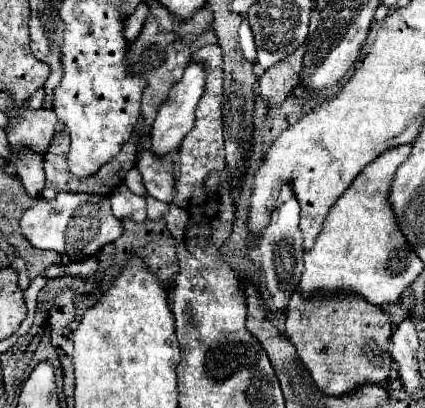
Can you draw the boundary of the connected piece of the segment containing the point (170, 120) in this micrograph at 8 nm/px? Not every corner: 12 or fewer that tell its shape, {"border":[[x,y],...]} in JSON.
{"border":[[190,63],[150,129],[150,151],[166,157],[194,127],[204,93],[202,65]]}

